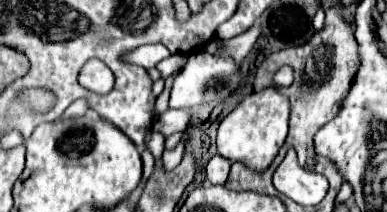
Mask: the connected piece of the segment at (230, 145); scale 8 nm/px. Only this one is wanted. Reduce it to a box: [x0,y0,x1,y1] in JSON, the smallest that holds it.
[216,87,290,171]

